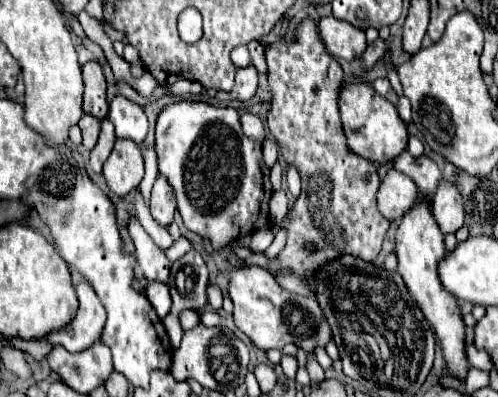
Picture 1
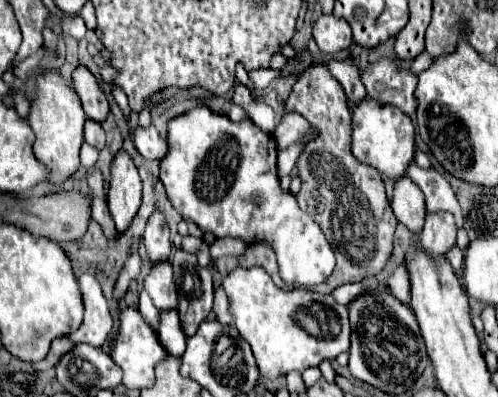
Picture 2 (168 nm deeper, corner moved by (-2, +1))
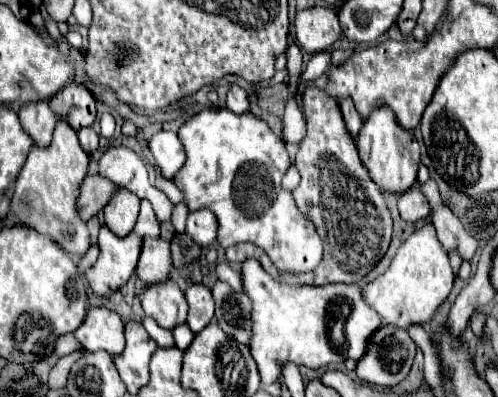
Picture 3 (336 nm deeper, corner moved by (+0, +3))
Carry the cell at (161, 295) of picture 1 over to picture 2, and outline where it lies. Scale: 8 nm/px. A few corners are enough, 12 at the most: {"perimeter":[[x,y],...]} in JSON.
{"perimeter":[[160,312],[158,334],[172,356],[186,346],[178,312]]}

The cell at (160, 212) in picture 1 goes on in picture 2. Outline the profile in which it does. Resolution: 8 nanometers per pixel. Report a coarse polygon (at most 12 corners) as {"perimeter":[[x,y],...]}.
{"perimeter":[[152,212],[144,242],[150,262],[166,260],[172,252],[166,214]]}

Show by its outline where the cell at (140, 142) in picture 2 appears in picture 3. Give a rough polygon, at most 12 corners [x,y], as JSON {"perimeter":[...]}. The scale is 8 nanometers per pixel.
{"perimeter":[[158,132],[150,150],[162,176],[174,178],[186,154],[176,132]]}

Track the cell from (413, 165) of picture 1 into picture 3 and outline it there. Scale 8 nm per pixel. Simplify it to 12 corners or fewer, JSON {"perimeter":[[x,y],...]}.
{"perimeter":[[436,182],[420,186],[446,252],[472,260],[480,244],[442,204]]}

